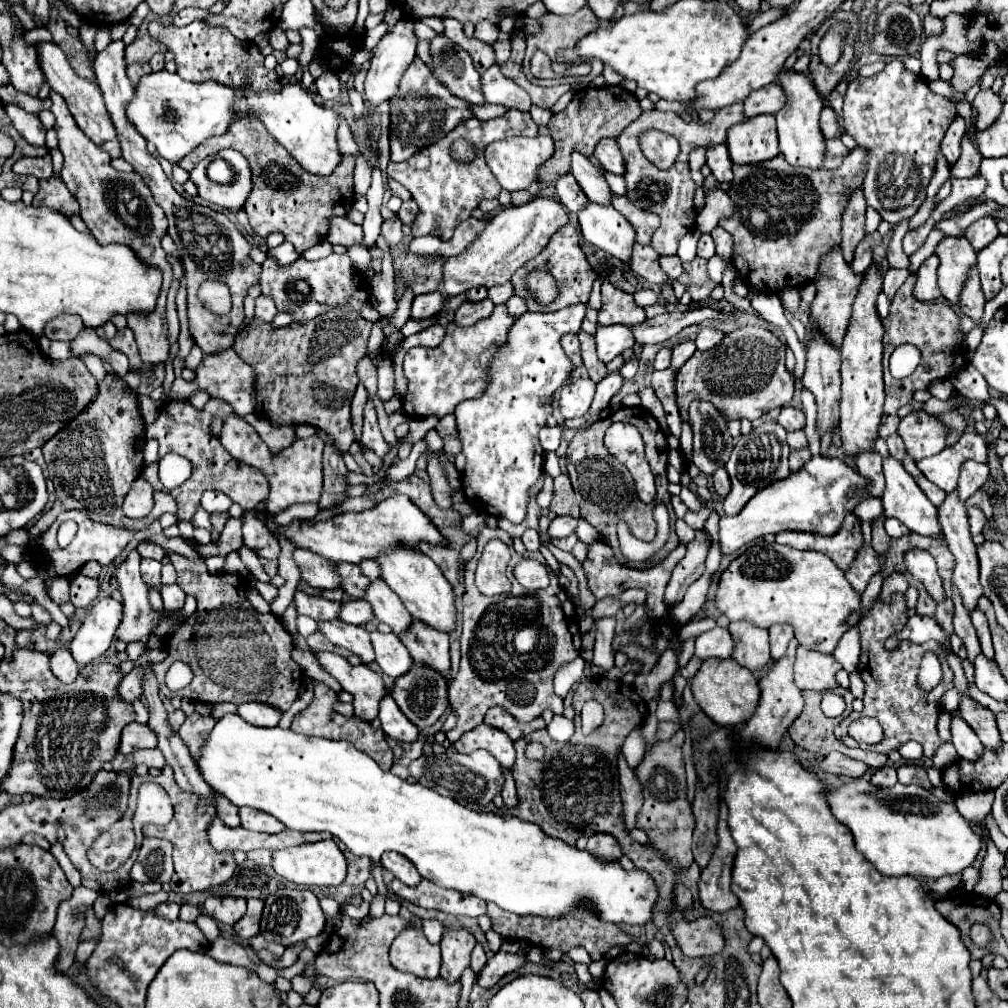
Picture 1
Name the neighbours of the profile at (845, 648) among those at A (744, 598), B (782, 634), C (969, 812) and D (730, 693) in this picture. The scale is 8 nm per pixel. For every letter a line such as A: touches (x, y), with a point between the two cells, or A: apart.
A: touches (842, 635)
B: apart
C: apart
D: apart

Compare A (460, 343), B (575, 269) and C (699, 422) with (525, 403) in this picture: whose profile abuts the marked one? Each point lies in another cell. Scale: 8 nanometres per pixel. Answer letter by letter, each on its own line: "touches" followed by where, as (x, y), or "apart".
A: touches (485, 368)
B: touches (559, 309)
C: apart

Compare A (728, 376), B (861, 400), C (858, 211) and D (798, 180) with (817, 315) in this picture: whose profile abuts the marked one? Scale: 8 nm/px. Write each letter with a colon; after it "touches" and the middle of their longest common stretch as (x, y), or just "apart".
A: apart
B: touches (851, 312)
C: touches (843, 256)
D: touches (820, 261)

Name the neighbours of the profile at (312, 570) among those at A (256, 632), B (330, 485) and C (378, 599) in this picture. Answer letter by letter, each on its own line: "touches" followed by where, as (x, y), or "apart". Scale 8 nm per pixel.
A: apart
B: apart
C: apart

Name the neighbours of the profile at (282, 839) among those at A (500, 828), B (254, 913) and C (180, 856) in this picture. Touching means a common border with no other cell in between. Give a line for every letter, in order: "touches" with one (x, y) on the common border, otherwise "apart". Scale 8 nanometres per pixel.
A: touches (312, 831)
B: apart
C: touches (210, 843)

